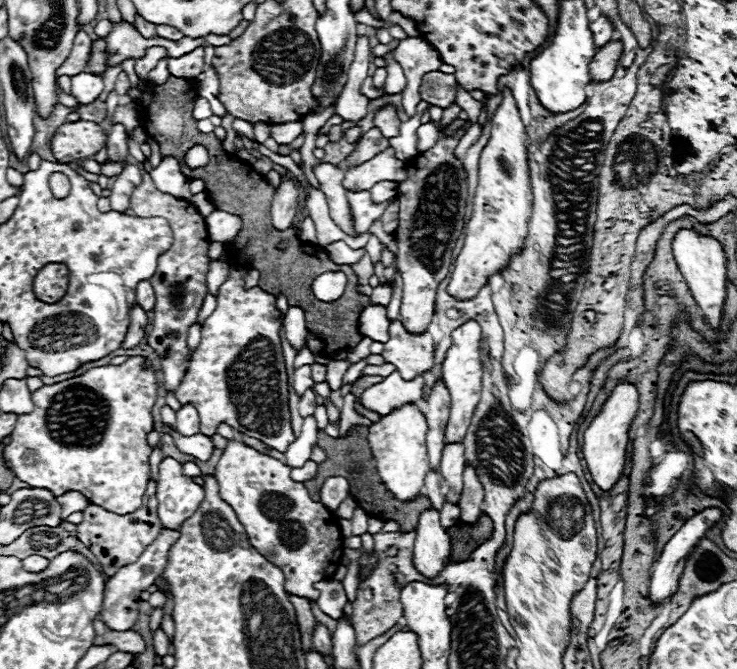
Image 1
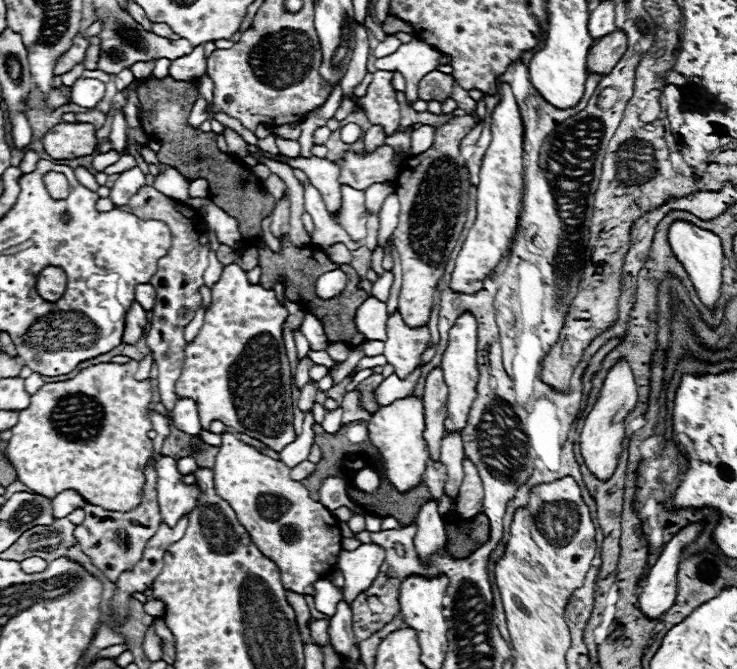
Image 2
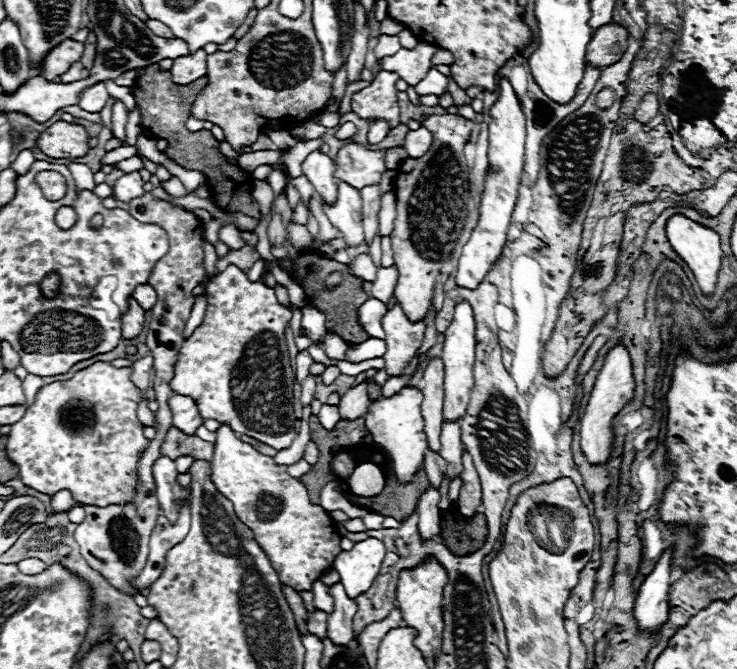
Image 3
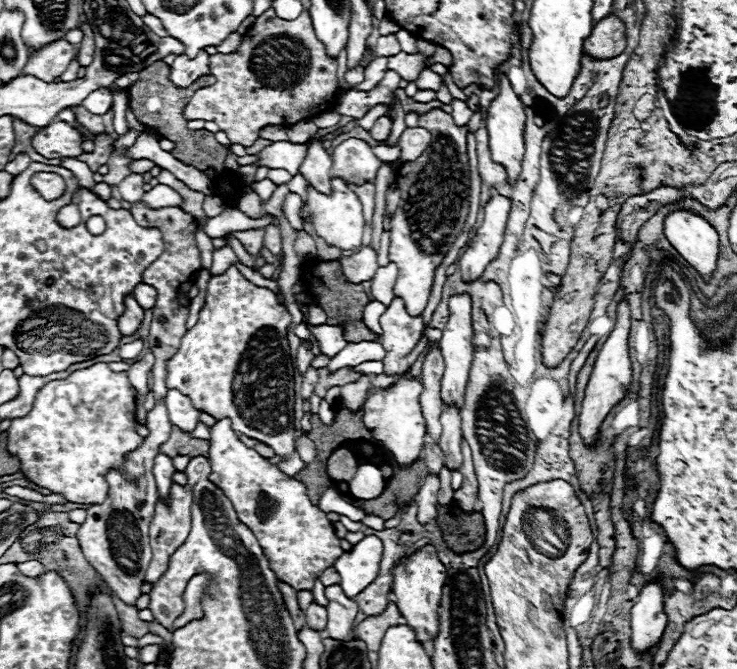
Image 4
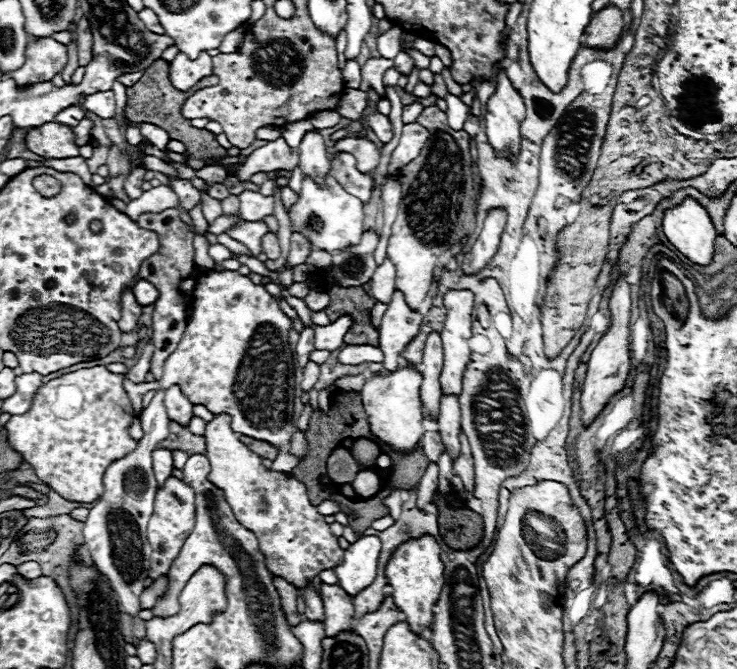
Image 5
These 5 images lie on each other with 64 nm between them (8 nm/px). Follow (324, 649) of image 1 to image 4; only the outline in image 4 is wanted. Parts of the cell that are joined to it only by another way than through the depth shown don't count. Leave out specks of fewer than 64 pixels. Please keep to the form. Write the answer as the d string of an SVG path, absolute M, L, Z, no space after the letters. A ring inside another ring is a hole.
M314 600L310 602L310 606L304 610L306 616L306 624L314 630L324 630L326 628L326 608L316 604Z

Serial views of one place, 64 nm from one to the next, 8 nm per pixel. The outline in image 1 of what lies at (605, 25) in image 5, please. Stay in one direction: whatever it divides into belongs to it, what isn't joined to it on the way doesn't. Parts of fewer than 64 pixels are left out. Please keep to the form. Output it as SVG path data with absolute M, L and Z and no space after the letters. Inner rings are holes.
M610 40L608 44L604 44L604 48L598 48L598 52L590 64L592 80L598 80L598 82L610 80L614 76L614 70L618 66L618 60L622 54L624 54L622 40Z

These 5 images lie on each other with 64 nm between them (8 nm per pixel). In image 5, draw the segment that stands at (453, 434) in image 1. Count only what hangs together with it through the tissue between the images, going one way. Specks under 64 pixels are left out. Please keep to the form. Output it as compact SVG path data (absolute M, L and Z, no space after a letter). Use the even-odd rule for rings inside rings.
M448 290L442 298L446 308L446 320L442 328L442 346L444 346L444 368L440 372L440 384L444 394L460 394L462 392L462 376L466 370L466 364L470 360L470 348L468 340L472 336L470 324L472 324L472 310L474 310L474 294L470 290Z

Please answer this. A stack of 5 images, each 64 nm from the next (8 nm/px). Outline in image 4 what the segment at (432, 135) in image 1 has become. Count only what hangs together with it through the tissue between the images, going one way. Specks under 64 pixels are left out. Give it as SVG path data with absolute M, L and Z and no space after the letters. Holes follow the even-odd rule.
M420 126L406 128L404 134L400 136L400 142L398 142L400 158L396 164L392 164L392 168L398 168L404 162L416 160L426 150L428 144L430 144L430 132L426 128L420 128Z

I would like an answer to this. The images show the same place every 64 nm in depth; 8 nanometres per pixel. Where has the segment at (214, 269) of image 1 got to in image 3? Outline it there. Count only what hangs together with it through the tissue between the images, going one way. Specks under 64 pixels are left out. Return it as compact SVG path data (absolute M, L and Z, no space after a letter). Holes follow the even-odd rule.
M204 240L204 268L210 276L214 276L214 264L216 264L216 252L214 252L214 246L210 242Z

